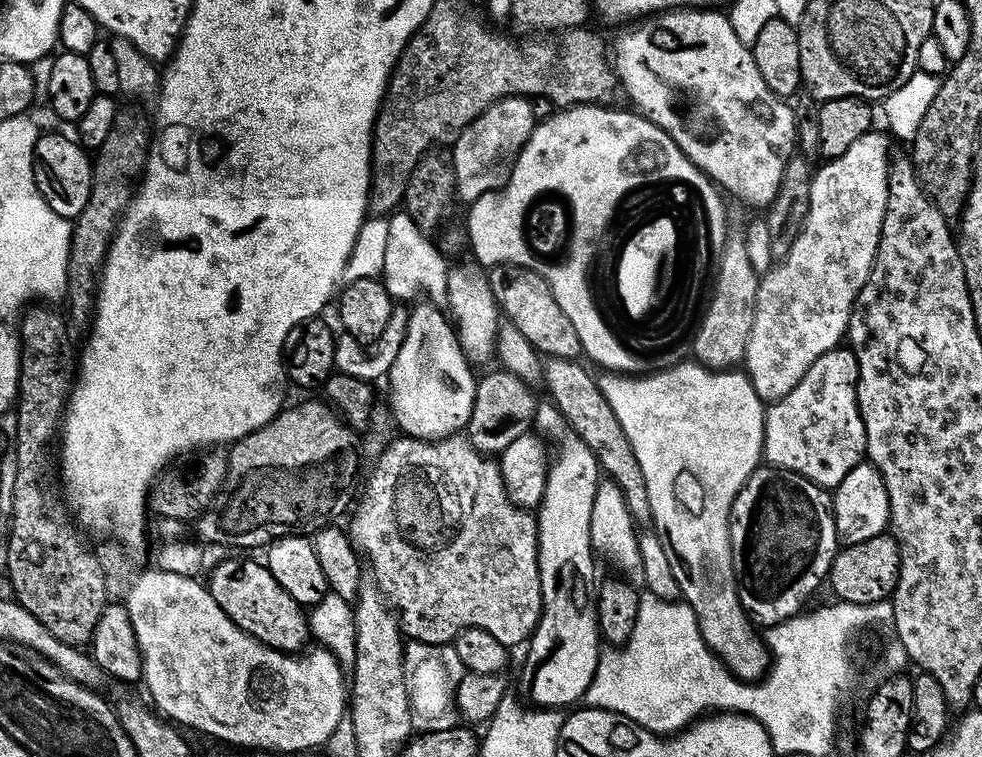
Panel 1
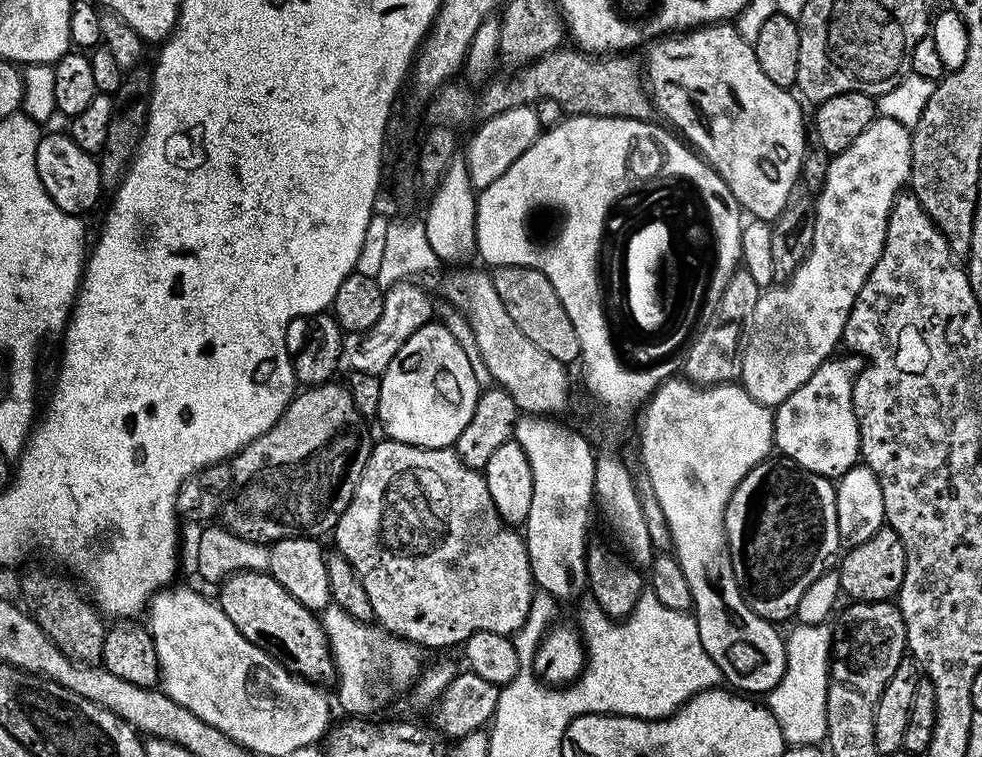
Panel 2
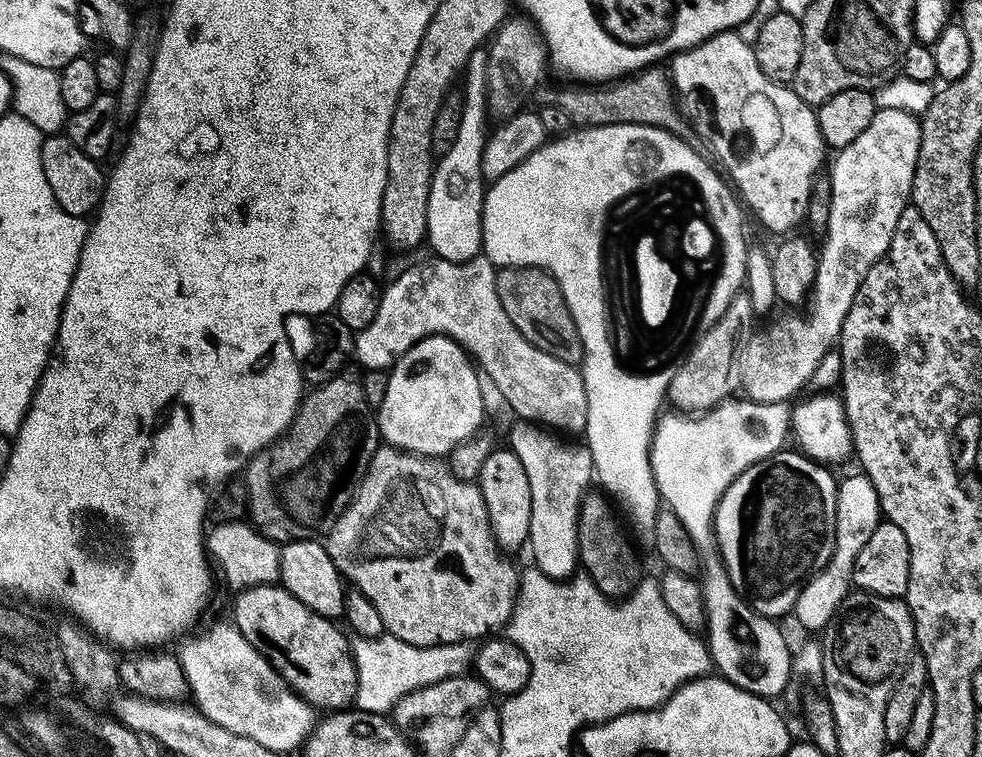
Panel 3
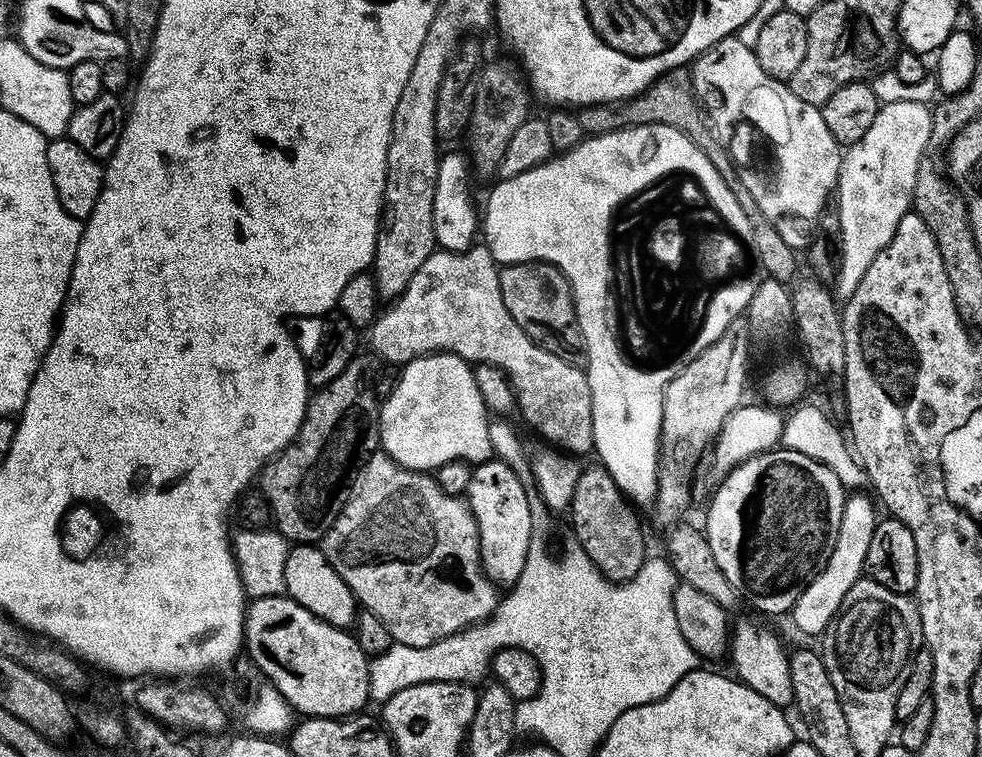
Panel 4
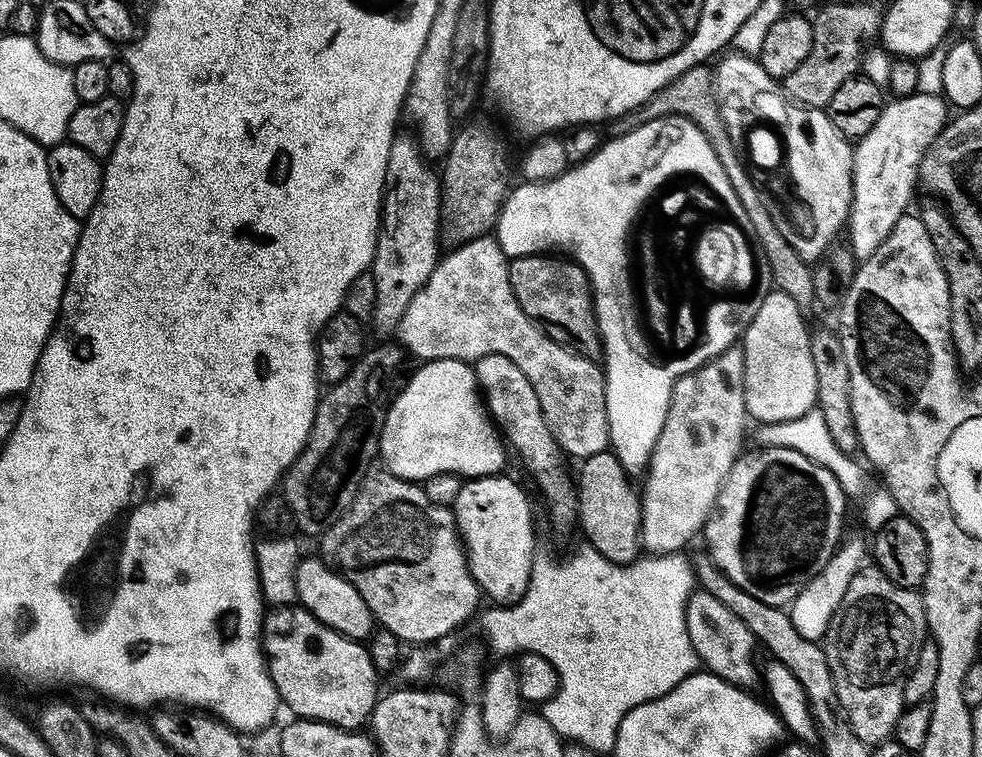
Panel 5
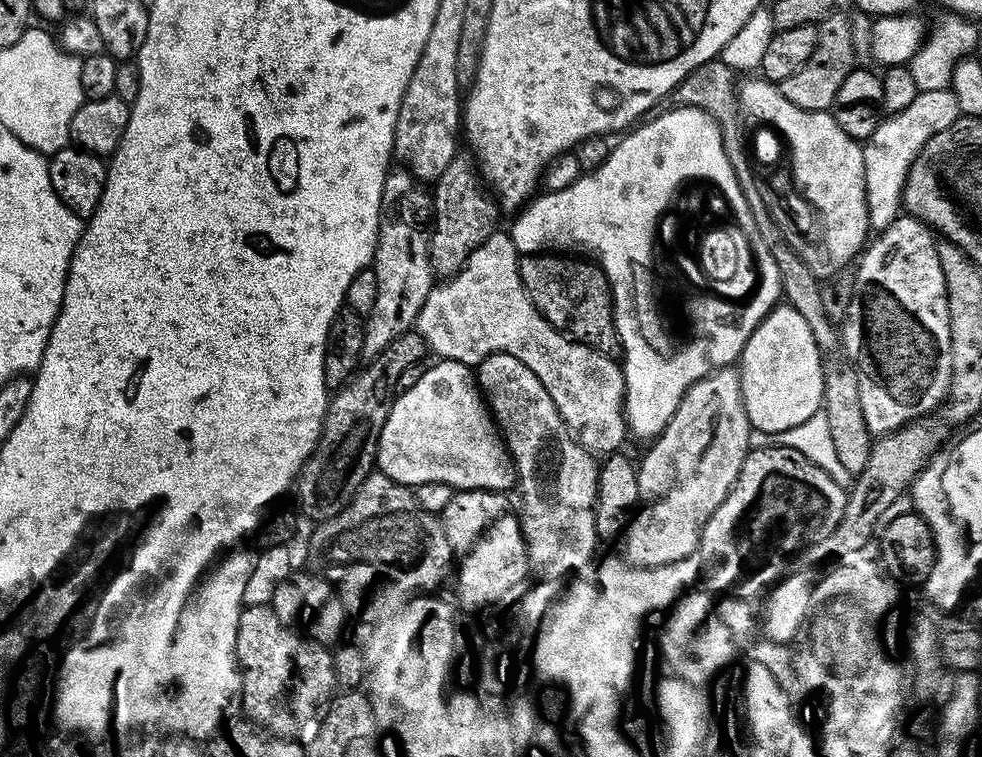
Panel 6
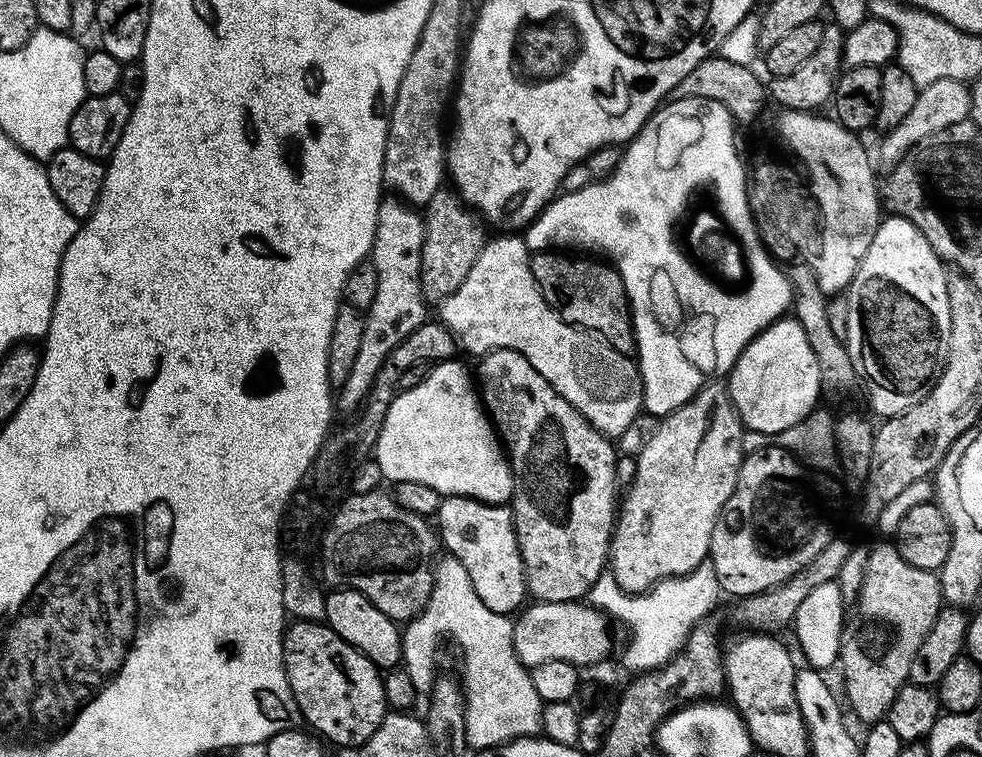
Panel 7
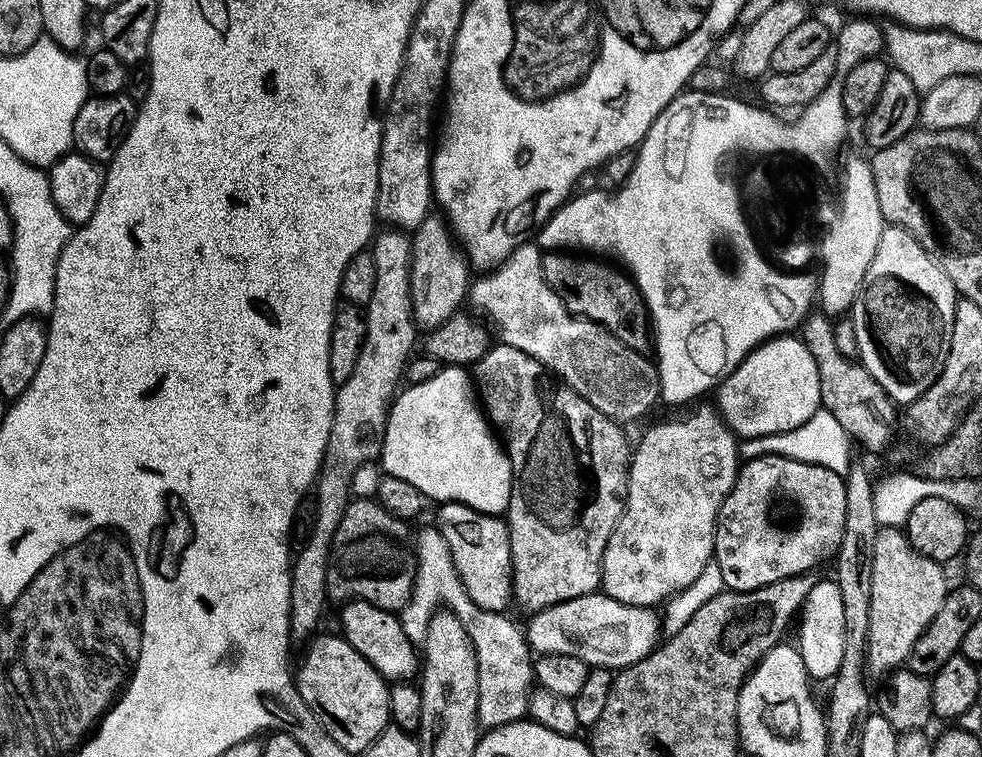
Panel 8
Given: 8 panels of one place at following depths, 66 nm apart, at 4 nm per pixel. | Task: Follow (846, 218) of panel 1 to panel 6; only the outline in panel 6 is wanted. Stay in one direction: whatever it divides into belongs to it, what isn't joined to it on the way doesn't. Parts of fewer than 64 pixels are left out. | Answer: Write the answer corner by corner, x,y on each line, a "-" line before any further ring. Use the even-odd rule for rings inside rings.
944,88
920,92
918,98
914,98
914,102
910,102
910,106
906,106
906,110
891,113
887,118
881,119
874,134
869,136
863,145
864,193
868,203
868,222
873,229
879,230
890,226
890,222
894,222
897,216
901,215
904,182
914,158
922,150
922,146
926,146
926,142
930,142
930,138
934,138
934,134
946,130
946,126
950,126
960,115
962,113
958,106
958,98
951,90

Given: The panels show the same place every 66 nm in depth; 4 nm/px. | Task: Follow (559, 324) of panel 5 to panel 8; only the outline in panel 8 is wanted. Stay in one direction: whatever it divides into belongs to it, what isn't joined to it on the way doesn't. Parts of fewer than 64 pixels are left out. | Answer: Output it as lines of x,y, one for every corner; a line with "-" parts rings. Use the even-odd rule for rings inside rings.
548,250
541,255
542,274
550,290
558,294
558,298
572,315
583,316
585,320
600,324
626,346
630,346
636,352
644,352
650,344
650,321
648,308
644,304
642,294
636,288
636,281
627,271
603,259
579,260
576,256
579,255
569,254
564,250

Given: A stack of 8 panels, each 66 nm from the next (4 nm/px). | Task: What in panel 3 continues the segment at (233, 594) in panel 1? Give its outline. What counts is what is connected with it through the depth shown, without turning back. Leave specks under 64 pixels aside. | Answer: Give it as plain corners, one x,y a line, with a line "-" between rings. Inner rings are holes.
279,583
244,588
234,597
231,623
313,709
344,710
355,701
356,663
349,637
340,633
335,619
310,610

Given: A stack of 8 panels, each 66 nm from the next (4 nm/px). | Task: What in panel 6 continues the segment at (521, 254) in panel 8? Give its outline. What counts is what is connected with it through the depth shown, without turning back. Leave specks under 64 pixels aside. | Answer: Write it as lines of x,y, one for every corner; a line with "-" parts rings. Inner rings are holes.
497,230
482,242
466,258
466,262
456,275
441,279
431,290
418,314
414,328
424,339
427,351
440,360
456,360
459,364
475,366
481,364
490,354
505,352
518,362
530,366
538,374
538,382
546,386
546,394
554,398
558,414
562,414
564,425
576,437
576,441
587,452
593,454
611,454
621,447
626,437
624,418
624,370
616,364
607,352
600,352
588,344
572,339
560,332
534,306
520,281
518,266
521,253
516,251
511,235
507,231

